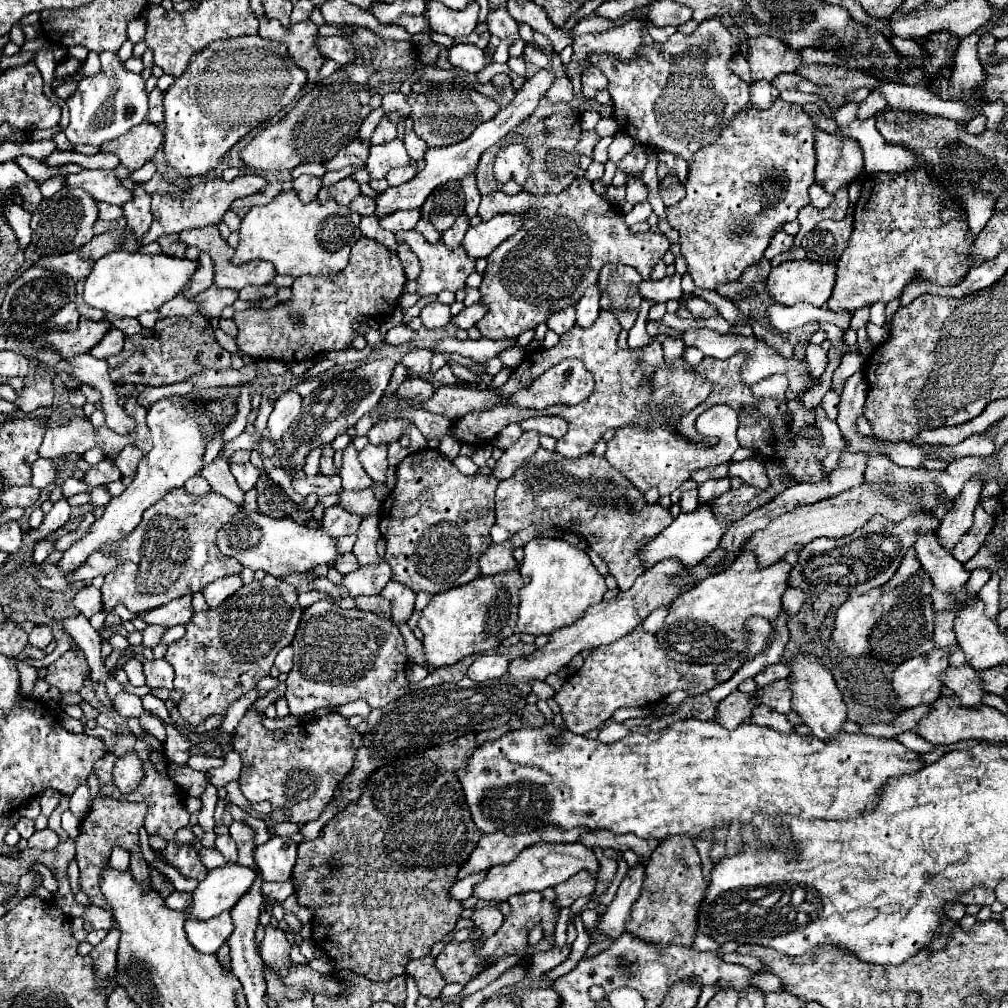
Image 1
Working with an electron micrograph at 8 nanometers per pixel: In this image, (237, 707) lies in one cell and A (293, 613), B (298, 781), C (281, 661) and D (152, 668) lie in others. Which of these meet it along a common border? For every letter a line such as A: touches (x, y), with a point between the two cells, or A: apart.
A: touches (238, 699)
B: touches (241, 719)
C: apart
D: apart

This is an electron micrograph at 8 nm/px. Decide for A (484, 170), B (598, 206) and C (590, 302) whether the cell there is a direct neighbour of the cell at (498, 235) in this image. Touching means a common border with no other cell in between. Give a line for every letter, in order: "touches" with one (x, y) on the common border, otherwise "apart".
A: apart
B: touches (513, 233)
C: apart

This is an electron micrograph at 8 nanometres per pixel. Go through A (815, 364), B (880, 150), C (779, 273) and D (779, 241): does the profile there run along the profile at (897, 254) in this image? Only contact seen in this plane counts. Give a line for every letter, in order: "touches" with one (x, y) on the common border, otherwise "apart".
A: apart
B: touches (894, 172)
C: touches (833, 285)
D: apart

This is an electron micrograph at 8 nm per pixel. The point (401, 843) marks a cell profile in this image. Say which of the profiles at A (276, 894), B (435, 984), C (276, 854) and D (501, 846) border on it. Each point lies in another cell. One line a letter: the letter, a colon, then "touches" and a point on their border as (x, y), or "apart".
A: touches (293, 885)
B: touches (414, 958)
C: touches (295, 861)
D: touches (465, 860)

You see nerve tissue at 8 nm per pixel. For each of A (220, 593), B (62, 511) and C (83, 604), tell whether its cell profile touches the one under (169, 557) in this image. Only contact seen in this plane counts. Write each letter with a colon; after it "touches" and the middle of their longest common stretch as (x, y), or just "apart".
A: touches (218, 578)
B: apart
C: touches (101, 599)

